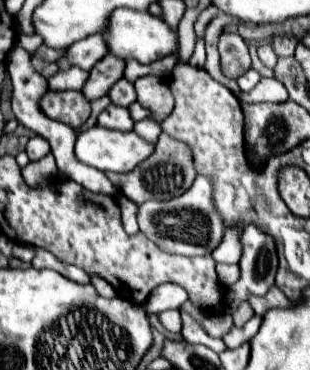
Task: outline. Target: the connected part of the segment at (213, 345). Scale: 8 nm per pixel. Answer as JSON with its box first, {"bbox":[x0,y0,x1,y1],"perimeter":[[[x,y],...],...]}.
{"bbox":[181,311,227,353],"perimeter":[[[181,311],[181,317],[183,317],[183,331],[181,331],[181,333],[183,333],[183,337],[185,337],[187,343],[205,345],[205,347],[209,347],[209,349],[213,349],[213,351],[217,351],[217,353],[221,353],[223,349],[227,349],[225,343],[223,343],[223,339],[215,339],[215,337],[207,335],[207,333],[203,331],[203,327],[201,327],[199,323],[195,323],[195,319],[193,319],[189,313]]]}

